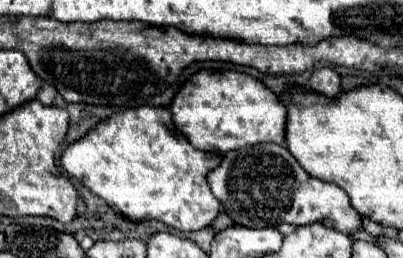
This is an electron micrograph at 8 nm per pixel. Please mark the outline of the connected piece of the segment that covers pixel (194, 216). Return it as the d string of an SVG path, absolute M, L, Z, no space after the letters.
M151 105L109 115L61 155L63 171L79 179L119 215L131 221L163 221L183 233L211 225L221 211L221 203L213 197L205 179L219 161L221 155L199 151L175 135L169 111Z

